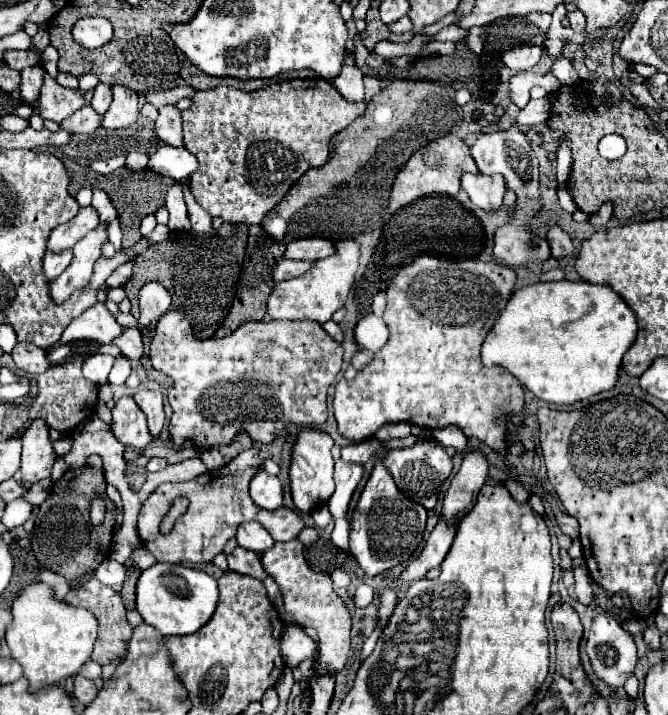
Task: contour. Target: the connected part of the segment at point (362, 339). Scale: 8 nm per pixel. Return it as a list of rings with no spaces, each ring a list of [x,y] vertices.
[[[368,314],[364,316],[356,330],[354,330],[354,336],[356,336],[356,344],[362,348],[362,350],[370,350],[370,352],[376,352],[380,350],[386,340],[388,340],[388,326],[384,324],[382,318],[374,316],[374,314]]]

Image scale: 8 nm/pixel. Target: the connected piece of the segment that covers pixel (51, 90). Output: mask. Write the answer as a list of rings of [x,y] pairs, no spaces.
[[[46,74],[44,86],[40,92],[40,100],[38,100],[38,106],[34,108],[34,112],[44,120],[54,120],[60,124],[62,120],[72,116],[82,106],[84,106],[84,98],[82,98],[80,90],[62,88],[62,86],[58,86],[58,82],[54,78],[50,78]]]

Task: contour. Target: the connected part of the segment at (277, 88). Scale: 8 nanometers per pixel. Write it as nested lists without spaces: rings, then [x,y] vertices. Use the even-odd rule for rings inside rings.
[[[324,78],[284,80],[266,88],[246,92],[232,86],[216,86],[196,92],[192,106],[182,112],[184,148],[194,154],[200,168],[190,176],[188,184],[196,202],[212,216],[220,216],[228,224],[260,224],[262,216],[270,212],[290,190],[290,186],[310,168],[326,164],[330,154],[330,138],[348,128],[364,110],[366,102],[348,102]]]

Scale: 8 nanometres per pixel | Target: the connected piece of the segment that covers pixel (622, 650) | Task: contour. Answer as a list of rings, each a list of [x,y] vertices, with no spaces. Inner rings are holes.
[[[602,612],[598,616],[594,616],[592,620],[592,628],[590,628],[590,636],[586,640],[586,652],[592,660],[592,668],[598,674],[598,678],[602,678],[608,686],[624,686],[626,678],[634,672],[636,662],[638,662],[638,648],[634,638],[620,626],[620,622],[616,622],[614,616],[610,616],[608,612]]]

